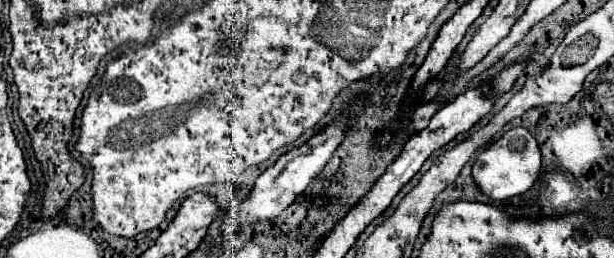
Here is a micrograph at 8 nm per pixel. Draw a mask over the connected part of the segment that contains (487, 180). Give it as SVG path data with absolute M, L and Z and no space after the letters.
M512 128L504 132L504 136L496 140L492 146L488 146L472 166L472 176L476 184L492 200L506 200L526 192L534 184L538 172L540 172L540 146L526 128Z

